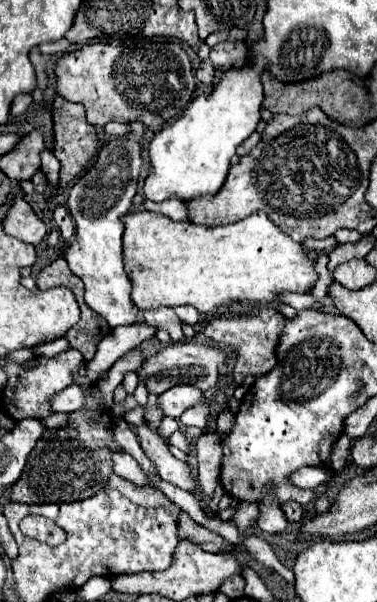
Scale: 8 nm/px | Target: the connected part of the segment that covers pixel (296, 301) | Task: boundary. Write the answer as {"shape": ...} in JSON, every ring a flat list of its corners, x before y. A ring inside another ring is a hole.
{"shape":[[307,292,307,294,289,294,289,296,285,296,285,304,293,306,293,308,297,308,297,310,305,310,305,308,309,308,313,302,315,302,315,298,313,298,309,292]]}

